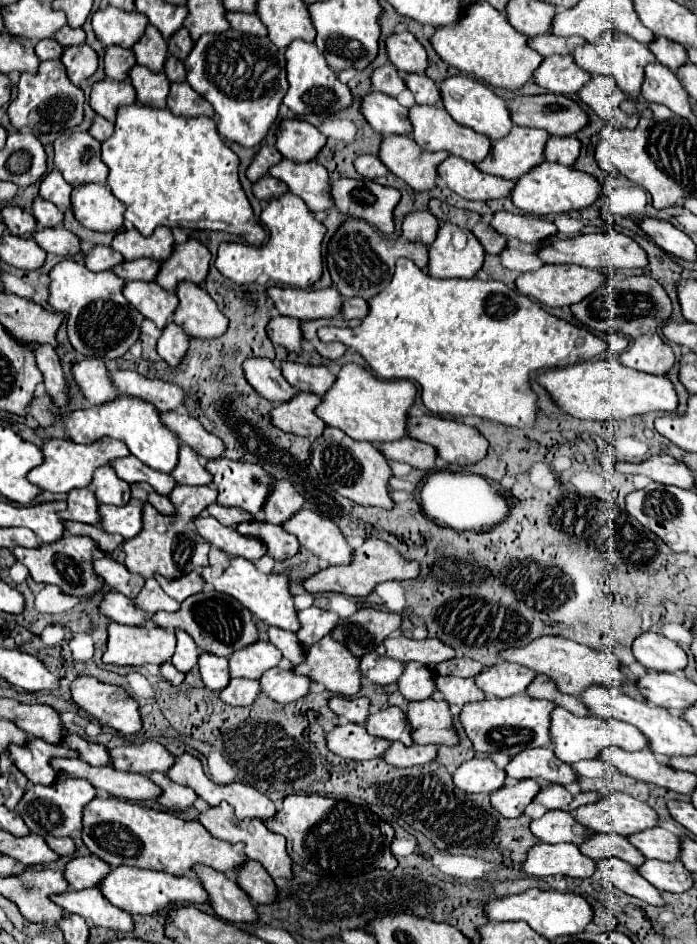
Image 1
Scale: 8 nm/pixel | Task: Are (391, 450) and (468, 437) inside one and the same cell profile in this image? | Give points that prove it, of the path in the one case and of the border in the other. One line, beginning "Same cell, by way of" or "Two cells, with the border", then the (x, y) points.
Two cells, with the border (407, 437), (415, 440), (420, 440), (421, 442), (427, 443), (428, 445), (434, 446), (438, 457)

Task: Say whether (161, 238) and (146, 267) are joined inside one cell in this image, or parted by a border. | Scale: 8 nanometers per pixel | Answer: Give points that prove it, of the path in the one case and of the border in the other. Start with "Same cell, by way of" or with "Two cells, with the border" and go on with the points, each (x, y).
Two cells, with the border (124, 261), (138, 260), (139, 258), (154, 258), (155, 260), (157, 260), (157, 262), (160, 263)

